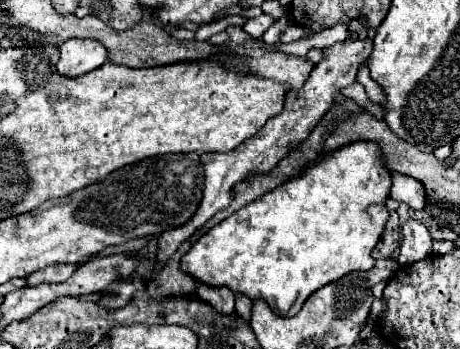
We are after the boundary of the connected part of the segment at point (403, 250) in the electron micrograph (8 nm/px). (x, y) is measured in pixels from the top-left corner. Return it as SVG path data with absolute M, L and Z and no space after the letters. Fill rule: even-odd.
M408 219L402 225L402 247L400 247L400 265L410 265L432 255L432 237L424 223Z

